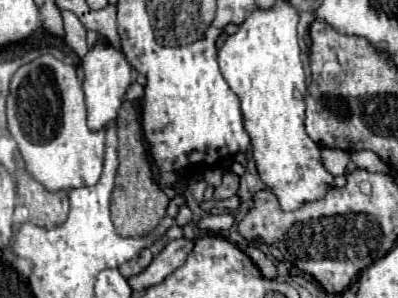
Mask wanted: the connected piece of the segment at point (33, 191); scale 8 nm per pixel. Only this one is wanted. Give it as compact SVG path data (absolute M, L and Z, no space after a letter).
M16 150L16 182L18 182L18 202L30 210L30 222L36 226L56 226L68 216L68 192L46 190L38 180L34 180L26 168L20 152Z

